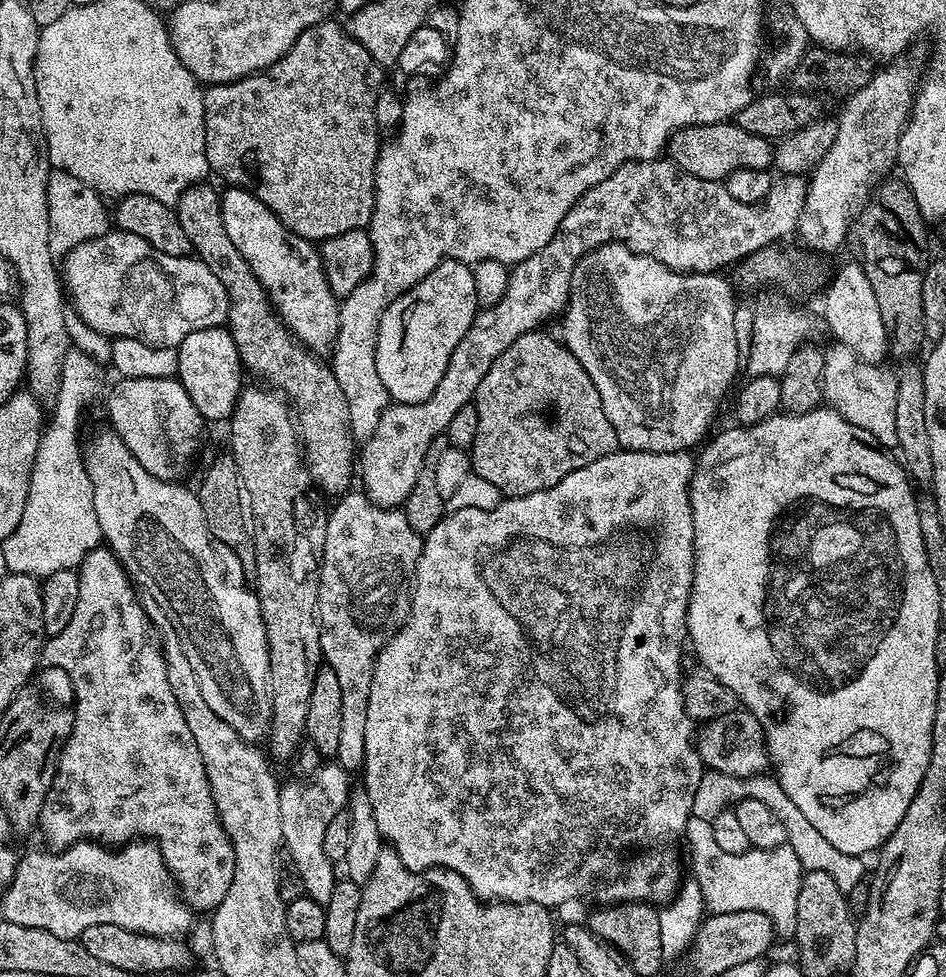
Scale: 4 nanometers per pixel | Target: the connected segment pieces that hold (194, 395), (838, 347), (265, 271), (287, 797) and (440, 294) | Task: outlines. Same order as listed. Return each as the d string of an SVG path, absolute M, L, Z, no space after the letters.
M227 327L194 330L194 334L186 334L186 338L182 338L182 342L176 348L176 353L176 376L186 394L190 394L190 402L194 402L198 414L208 422L227 421L238 402L242 387L242 365L238 346L234 346L234 338L229 334Z
M836 342L833 343L833 348L830 347L825 351L824 354L824 399L823 403L829 408L833 408L838 414L842 414L842 418L846 418L846 422L850 422L854 426L862 426L862 430L866 430L866 434L870 434L876 439L877 445L885 450L892 450L896 448L898 442L897 424L894 422L894 406L896 405L896 378L895 375L890 371L887 372L887 367L879 364L871 364L866 362L862 358L858 358L858 354L854 354L854 350L850 350L850 346Z
M225 187L220 205L230 242L234 242L242 258L250 262L250 270L254 270L258 282L262 282L280 321L305 348L317 354L331 353L338 334L340 300L326 282L320 254L313 241L291 232L255 194L245 188Z
M324 762L321 763L320 769L317 770L313 776L306 776L303 778L292 778L289 779L289 784L286 783L280 789L280 809L282 810L282 838L284 839L284 848L286 849L286 856L292 859L292 864L294 867L295 875L299 876L300 881L302 882L302 886L304 887L304 895L309 896L310 898L314 898L314 902L318 902L319 904L328 904L330 902L331 895L334 891L334 888L338 881L338 875L334 869L334 861L330 858L326 858L326 849L323 848L322 842L325 841L326 830L328 828L329 823L332 819L334 819L334 814L338 814L339 812L345 811L348 806L348 793L350 791L350 783L348 784L348 780L350 780L350 774L344 769L343 766L337 764L335 762Z
M447 260L422 282L402 294L382 314L376 343L376 365L389 397L398 404L424 404L442 382L450 354L470 330L478 305L474 294L474 274L469 265Z

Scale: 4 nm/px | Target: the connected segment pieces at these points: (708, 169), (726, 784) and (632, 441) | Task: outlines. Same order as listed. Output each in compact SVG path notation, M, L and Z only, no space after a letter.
M735 122L695 124L689 128L679 128L668 139L666 149L672 163L677 164L686 174L694 174L694 178L721 182L730 174L734 174L734 170L771 169L773 151L773 141L758 134L750 134Z
M708 770L705 771L704 781L698 786L698 797L706 798L706 796L754 798L758 802L762 802L763 805L770 806L770 810L774 810L774 814L778 814L778 819L782 822L782 826L786 826L787 847L797 850L805 850L804 848L808 848L808 856L806 852L806 864L809 869L827 868L829 870L837 870L836 868L840 868L840 872L838 871L838 879L840 889L845 894L852 891L854 886L865 879L865 861L858 856L842 854L842 850L837 850L827 838L822 838L820 831L802 815L802 810L798 810L798 806L794 806L794 802L790 802L790 798L786 798L786 790L782 790L782 786L776 781L775 775L761 774L751 776L750 778L734 778L721 772Z
M603 244L587 252L576 263L568 306L562 313L562 342L574 354L574 358L582 362L586 374L590 374L602 398L602 410L606 410L606 418L610 418L610 426L614 426L616 443L621 449L630 452L687 452L695 449L695 444L709 435L708 427L711 426L728 387L735 382L736 372L739 373L742 368L738 362L737 335L734 334L734 312L738 299L722 277L723 275L715 272L676 272L654 258L630 250L626 244Z

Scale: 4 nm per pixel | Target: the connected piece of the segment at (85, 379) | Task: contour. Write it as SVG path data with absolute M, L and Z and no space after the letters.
M69 348L62 368L60 390L53 405L55 408L50 412L46 427L40 434L40 446L32 467L30 490L26 498L26 510L22 510L22 522L18 522L14 534L10 534L2 542L2 554L6 558L8 572L43 578L58 570L76 570L86 558L86 554L101 545L98 513L94 511L94 486L84 465L82 436L80 440L80 419L84 416L84 407L100 396L100 368L101 361L90 358L90 354L86 354L81 348Z

